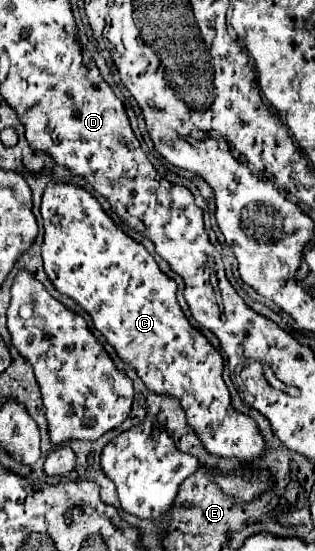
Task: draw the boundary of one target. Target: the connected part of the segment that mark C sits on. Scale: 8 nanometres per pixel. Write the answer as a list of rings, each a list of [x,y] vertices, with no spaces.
[[[51,182],[43,194],[41,204],[45,242],[41,246],[45,274],[57,288],[57,292],[75,300],[91,318],[95,328],[107,338],[107,342],[115,348],[119,358],[137,372],[149,392],[175,396],[179,404],[183,404],[189,426],[193,426],[207,448],[207,452],[221,458],[235,458],[239,464],[249,466],[257,458],[267,452],[267,442],[259,434],[257,424],[251,416],[235,410],[231,406],[229,390],[221,378],[223,374],[223,358],[209,344],[209,340],[189,324],[179,302],[177,302],[177,284],[167,278],[155,258],[145,250],[143,244],[129,238],[113,220],[103,212],[101,204],[77,184]]]

